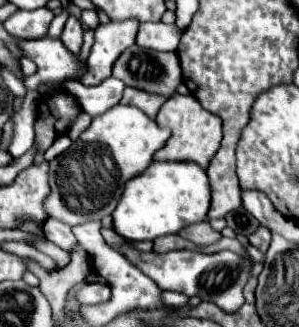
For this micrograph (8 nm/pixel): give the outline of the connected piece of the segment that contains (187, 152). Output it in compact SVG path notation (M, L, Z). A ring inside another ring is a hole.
M173 95L159 109L155 121L159 127L171 129L171 137L165 147L155 153L157 161L195 161L203 169L207 169L221 143L221 117L205 111L193 95Z

